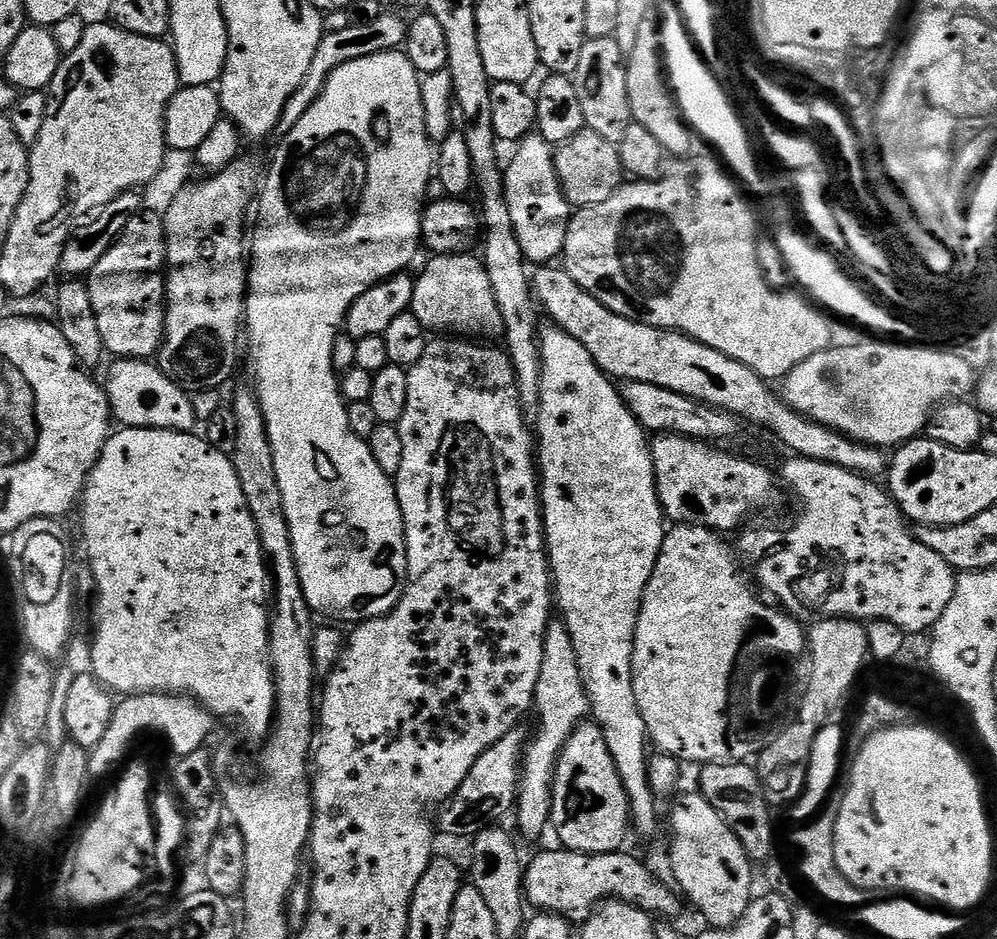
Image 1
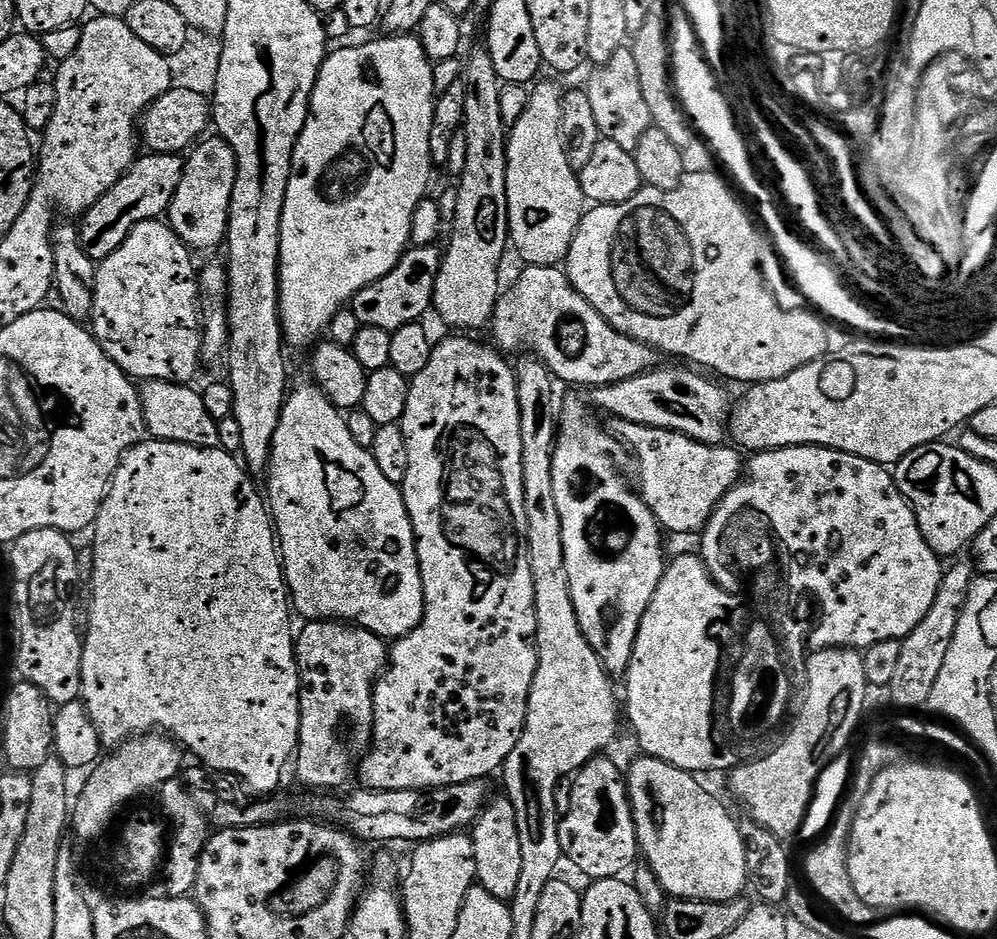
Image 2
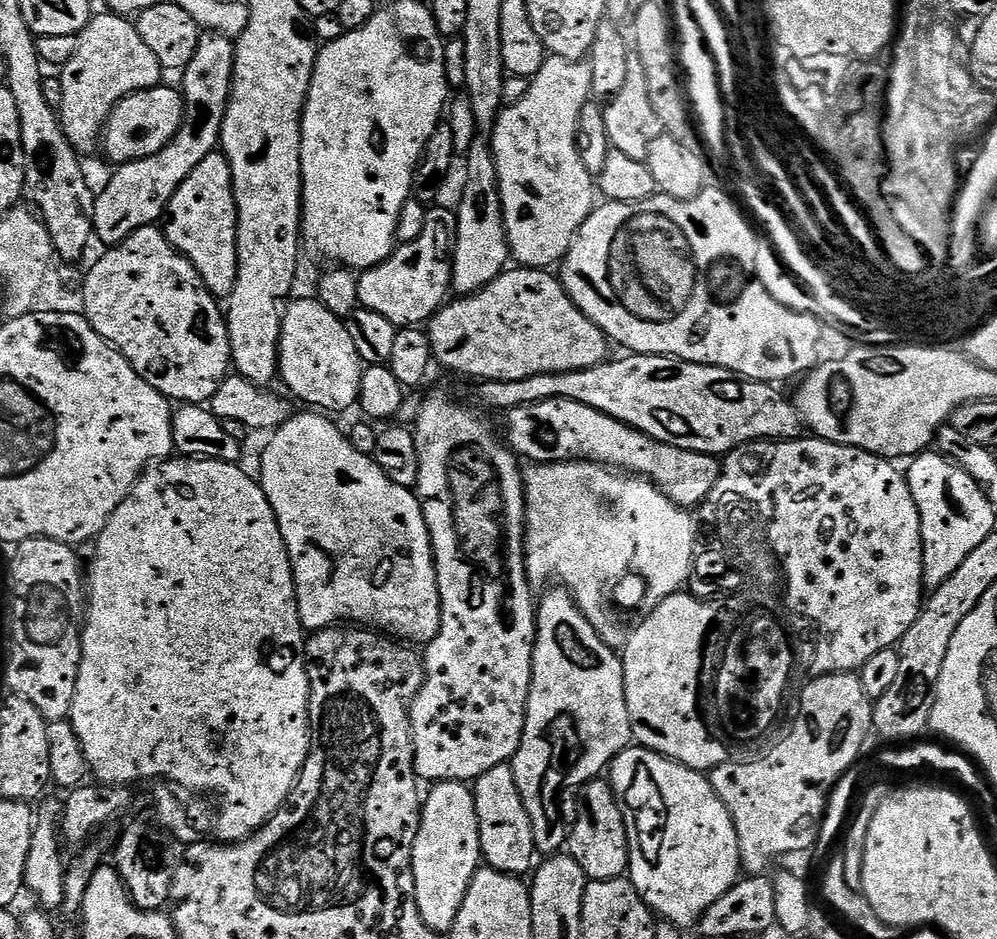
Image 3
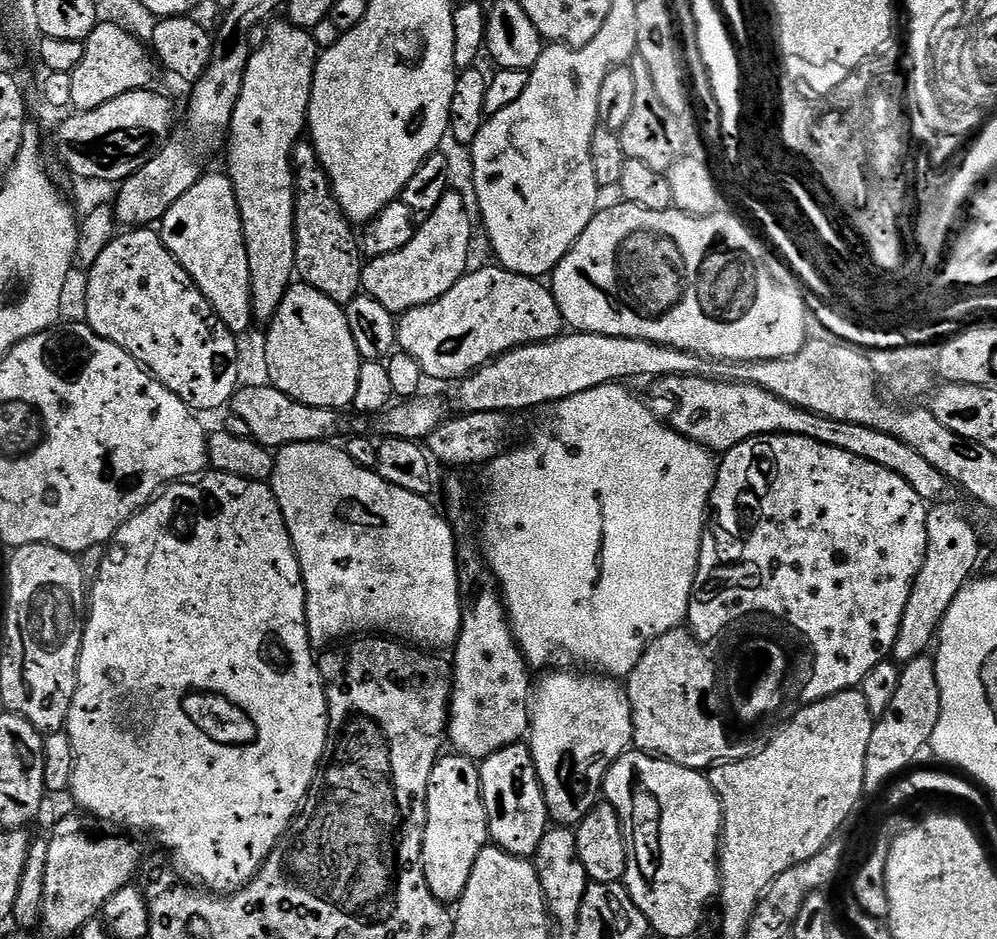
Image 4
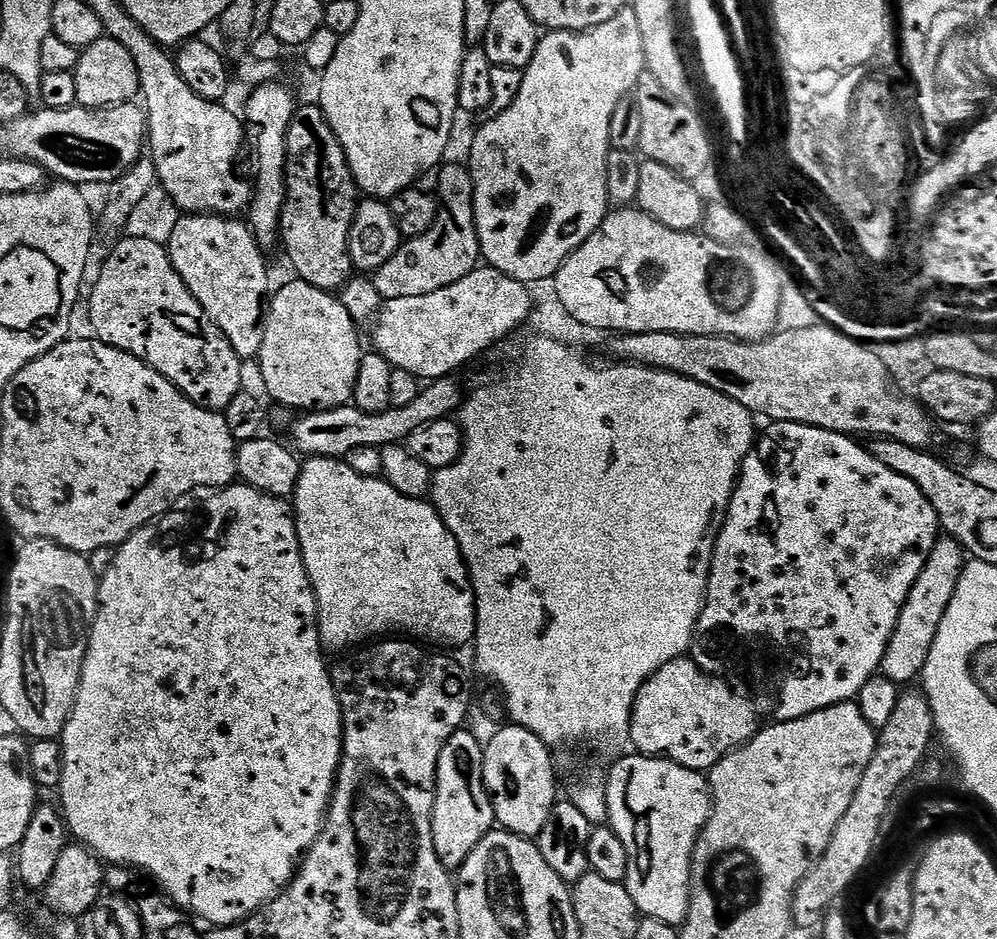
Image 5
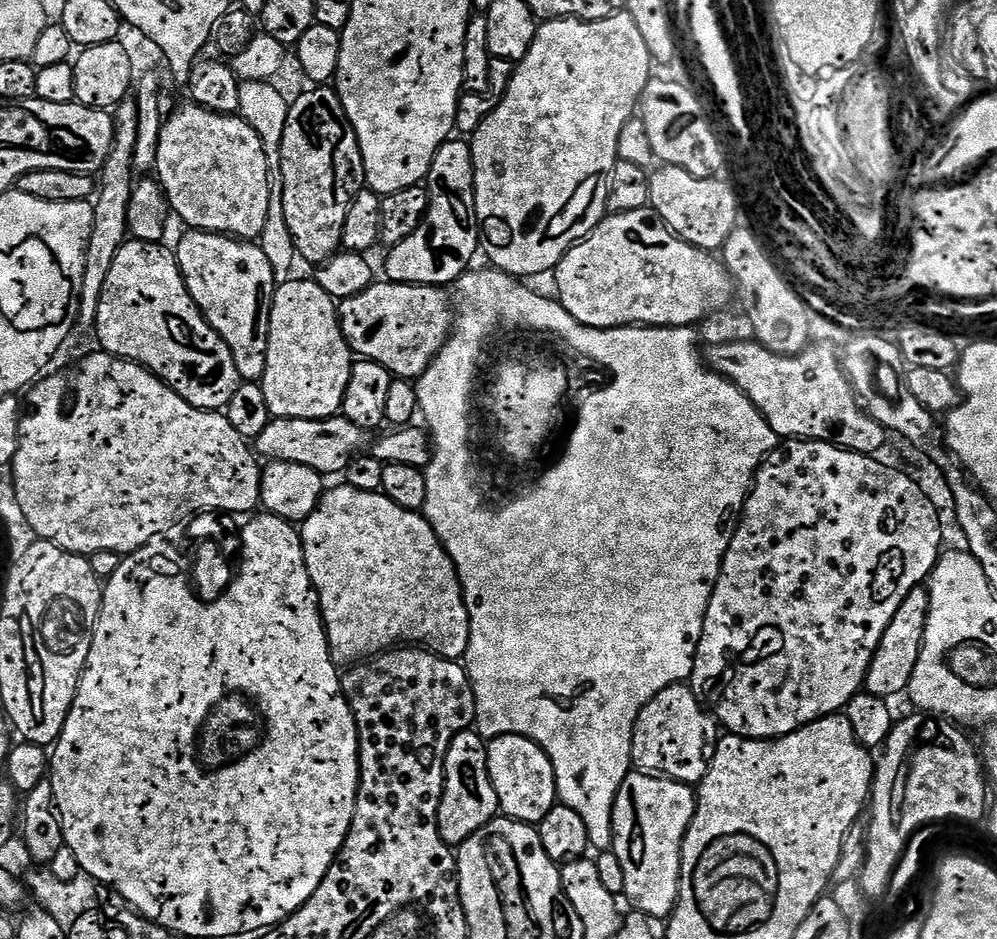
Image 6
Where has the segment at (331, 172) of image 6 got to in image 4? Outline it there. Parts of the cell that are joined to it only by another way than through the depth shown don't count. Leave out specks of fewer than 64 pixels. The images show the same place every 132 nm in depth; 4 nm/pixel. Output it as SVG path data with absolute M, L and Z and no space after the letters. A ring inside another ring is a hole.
M311 142L297 143L296 149L292 151L292 163L298 166L295 169L296 272L303 283L309 284L310 287L322 294L326 294L326 298L330 298L335 304L347 306L353 298L361 295L364 282L364 264L362 263L357 233L352 233L353 225L338 206L336 197L332 195L332 183L326 170L320 164L315 146Z

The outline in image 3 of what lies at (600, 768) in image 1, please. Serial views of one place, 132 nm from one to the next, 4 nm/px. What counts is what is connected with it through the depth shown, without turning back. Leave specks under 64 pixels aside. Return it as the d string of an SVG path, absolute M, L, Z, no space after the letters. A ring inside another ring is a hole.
M604 778L594 779L584 785L579 796L580 813L576 825L571 825L567 851L582 866L589 881L621 879L628 870L628 827L611 783Z

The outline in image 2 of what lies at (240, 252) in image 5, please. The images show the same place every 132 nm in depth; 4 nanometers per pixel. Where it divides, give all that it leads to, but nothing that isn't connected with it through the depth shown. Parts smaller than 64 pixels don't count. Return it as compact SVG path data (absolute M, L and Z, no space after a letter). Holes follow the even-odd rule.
M212 134L201 139L187 153L184 173L178 182L174 198L168 204L166 220L177 238L187 244L189 249L216 248L225 243L235 181L236 155L232 147L225 140L221 140L219 135Z

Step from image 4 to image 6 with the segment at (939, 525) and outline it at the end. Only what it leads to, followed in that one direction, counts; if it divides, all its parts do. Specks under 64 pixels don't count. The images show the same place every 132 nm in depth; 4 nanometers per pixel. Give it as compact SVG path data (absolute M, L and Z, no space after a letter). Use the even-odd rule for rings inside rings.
M921 586L910 590L898 606L894 618L890 618L890 626L886 626L886 634L882 634L882 642L878 642L878 650L868 667L868 677L864 679L864 688L870 694L893 698L907 693L908 683L914 674L914 666L918 666L918 654L922 650L926 618L930 614L930 598L927 587Z

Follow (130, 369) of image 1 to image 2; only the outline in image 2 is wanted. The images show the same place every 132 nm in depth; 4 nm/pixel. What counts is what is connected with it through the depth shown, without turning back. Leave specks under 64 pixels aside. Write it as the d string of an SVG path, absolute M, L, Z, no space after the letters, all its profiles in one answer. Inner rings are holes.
M145 380L139 385L138 393L149 437L199 448L220 447L217 420L206 414L206 402L197 389L195 392L188 384L175 384L169 380Z

